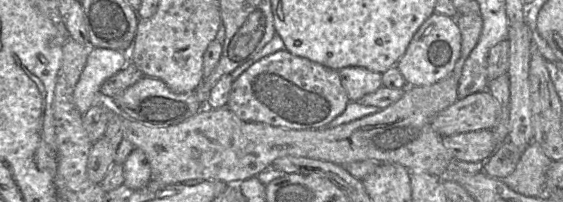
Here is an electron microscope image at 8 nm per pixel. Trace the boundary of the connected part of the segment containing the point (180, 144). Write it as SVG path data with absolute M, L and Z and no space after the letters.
M460 56L453 71L444 79L425 86L406 87L404 95L395 103L377 113L339 125L313 130L293 130L265 123L246 122L237 117L228 107L211 109L204 107L196 115L168 127L144 125L128 117L122 117L123 139L142 150L151 168L152 179L165 186L173 186L188 180L222 181L239 184L270 168L281 157L295 156L330 161L339 165L364 160L399 163L409 171L426 172L443 178L454 161L443 144L443 137L432 128L433 118L458 99L458 84L465 59Z

